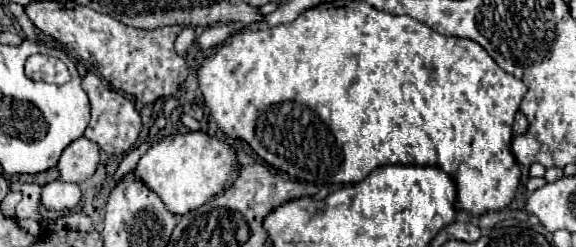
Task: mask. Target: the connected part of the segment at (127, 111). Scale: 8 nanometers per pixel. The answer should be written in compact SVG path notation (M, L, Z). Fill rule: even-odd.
M88 72L82 78L82 88L88 94L90 106L92 106L92 120L90 120L84 136L90 138L92 142L96 142L108 154L126 154L134 146L134 142L136 142L136 138L140 134L140 128L142 128L140 114L134 110L132 102L124 98L122 92L106 88L102 84L102 80L92 72Z

